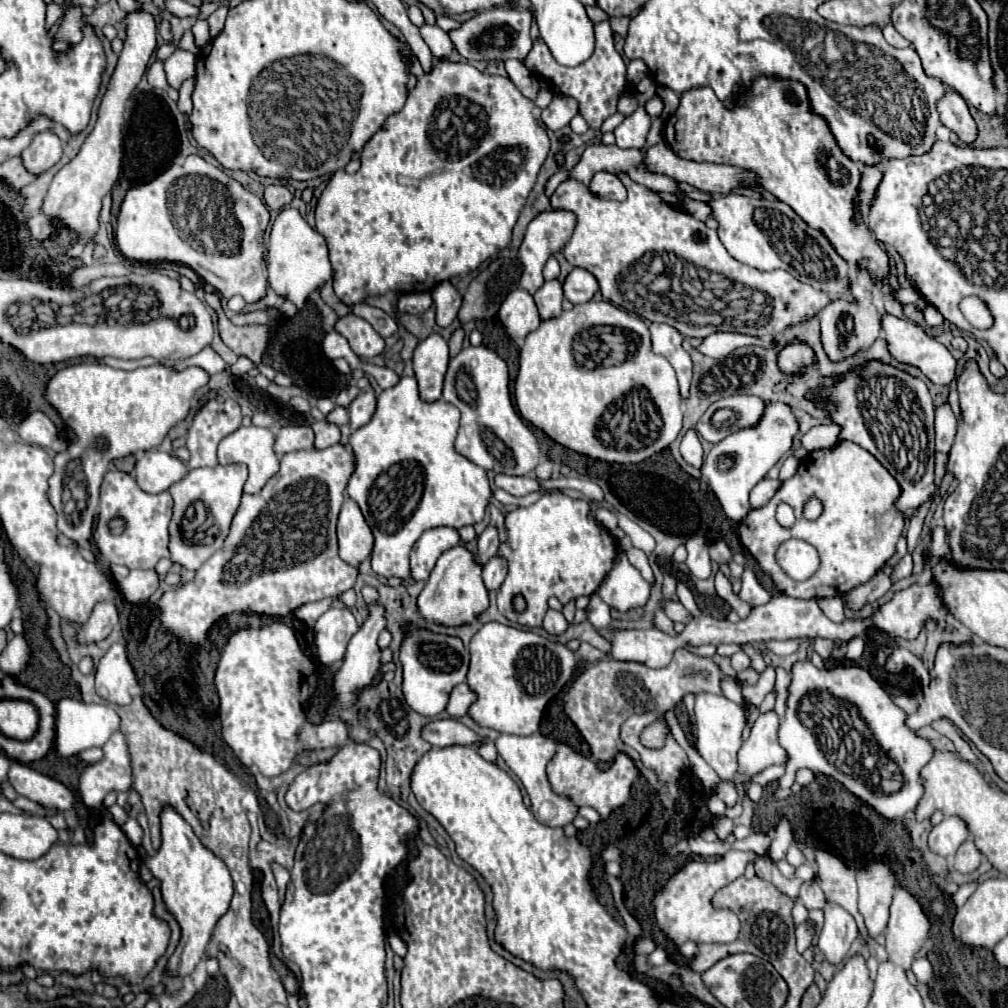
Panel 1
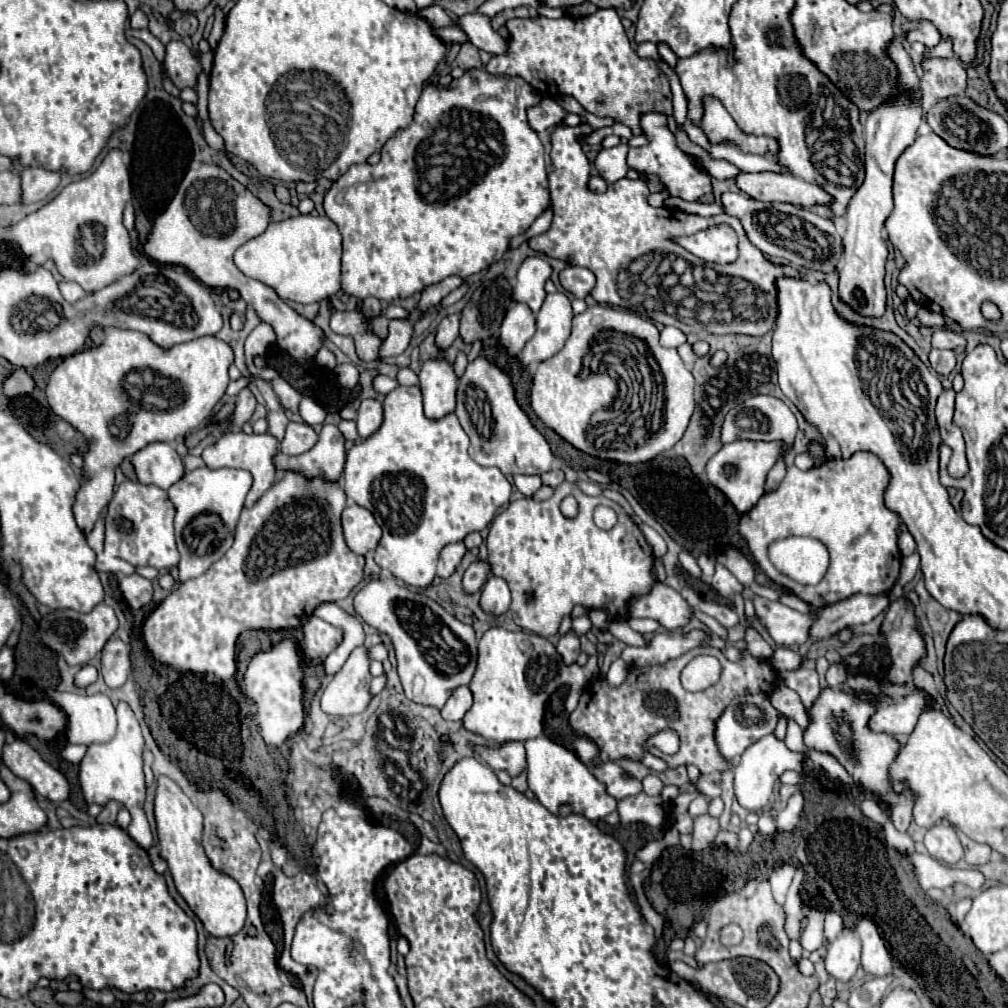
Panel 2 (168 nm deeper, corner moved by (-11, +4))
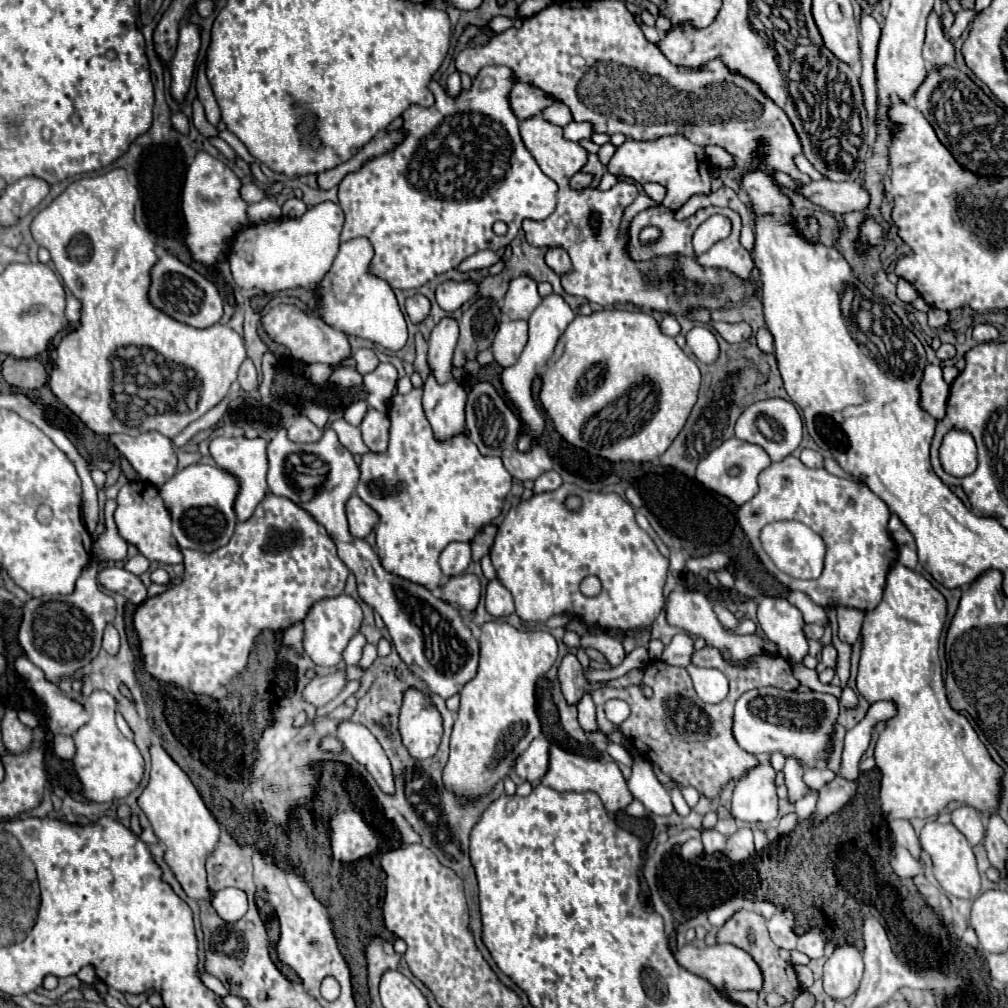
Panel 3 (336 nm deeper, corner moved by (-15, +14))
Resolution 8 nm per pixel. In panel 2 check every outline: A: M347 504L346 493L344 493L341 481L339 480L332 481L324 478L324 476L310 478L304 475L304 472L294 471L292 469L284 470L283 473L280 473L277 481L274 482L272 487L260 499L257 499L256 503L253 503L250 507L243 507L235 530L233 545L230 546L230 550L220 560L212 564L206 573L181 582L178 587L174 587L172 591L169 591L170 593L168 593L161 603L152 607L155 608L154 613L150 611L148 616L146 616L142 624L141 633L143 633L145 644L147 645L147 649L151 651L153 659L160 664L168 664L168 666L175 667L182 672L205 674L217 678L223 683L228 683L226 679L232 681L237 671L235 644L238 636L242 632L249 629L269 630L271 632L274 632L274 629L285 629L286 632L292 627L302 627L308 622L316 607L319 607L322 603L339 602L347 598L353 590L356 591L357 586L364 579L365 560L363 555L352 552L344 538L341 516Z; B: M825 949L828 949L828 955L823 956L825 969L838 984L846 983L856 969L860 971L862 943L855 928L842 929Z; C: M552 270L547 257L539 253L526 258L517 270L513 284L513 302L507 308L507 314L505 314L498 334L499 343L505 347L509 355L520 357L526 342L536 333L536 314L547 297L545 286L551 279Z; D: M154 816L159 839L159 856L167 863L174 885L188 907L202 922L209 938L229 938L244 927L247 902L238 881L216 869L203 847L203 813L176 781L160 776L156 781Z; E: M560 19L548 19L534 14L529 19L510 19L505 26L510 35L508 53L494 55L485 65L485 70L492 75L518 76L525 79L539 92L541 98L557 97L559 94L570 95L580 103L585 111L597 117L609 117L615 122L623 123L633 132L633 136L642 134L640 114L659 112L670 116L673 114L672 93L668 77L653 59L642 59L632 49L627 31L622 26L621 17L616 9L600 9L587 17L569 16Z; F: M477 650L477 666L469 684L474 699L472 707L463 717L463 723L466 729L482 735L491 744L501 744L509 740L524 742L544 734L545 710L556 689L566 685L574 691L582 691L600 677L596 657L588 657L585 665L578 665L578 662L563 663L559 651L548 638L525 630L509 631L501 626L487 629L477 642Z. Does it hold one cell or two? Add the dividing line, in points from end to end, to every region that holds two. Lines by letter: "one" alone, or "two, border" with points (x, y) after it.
A: one
B: one
C: two, border (513, 300), (525, 302), (535, 314)
D: one
E: one
F: one

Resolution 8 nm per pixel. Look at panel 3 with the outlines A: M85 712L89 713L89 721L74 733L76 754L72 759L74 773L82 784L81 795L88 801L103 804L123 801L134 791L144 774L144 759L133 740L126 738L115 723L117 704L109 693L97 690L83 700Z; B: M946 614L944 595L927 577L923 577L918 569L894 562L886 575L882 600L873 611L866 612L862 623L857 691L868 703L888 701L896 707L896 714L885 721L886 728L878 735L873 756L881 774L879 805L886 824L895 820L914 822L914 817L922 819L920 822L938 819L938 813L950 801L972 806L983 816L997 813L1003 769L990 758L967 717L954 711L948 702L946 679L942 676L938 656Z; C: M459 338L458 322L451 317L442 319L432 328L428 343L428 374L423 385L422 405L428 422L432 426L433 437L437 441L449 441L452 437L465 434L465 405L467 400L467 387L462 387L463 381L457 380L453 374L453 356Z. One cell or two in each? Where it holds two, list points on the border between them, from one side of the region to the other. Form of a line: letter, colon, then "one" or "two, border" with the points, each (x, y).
A: one
B: one
C: two, border (431, 373), (441, 384), (455, 378)

